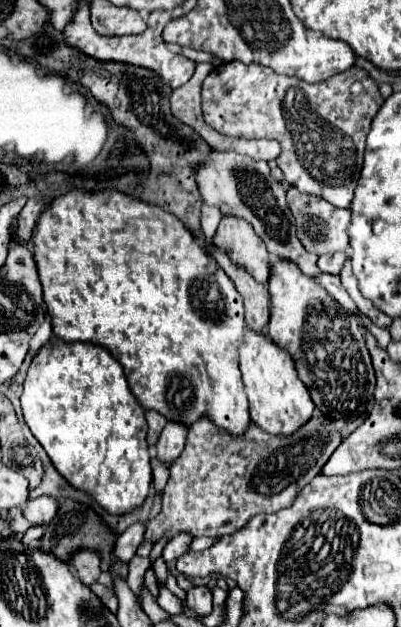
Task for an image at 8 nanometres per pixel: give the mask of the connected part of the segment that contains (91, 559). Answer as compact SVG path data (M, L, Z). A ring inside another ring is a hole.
M92 551L76 553L76 557L72 557L72 567L76 569L76 575L80 577L82 583L92 585L92 581L94 581L94 583L102 583L108 589L114 589L110 575L100 569L100 559L96 553L92 553Z

